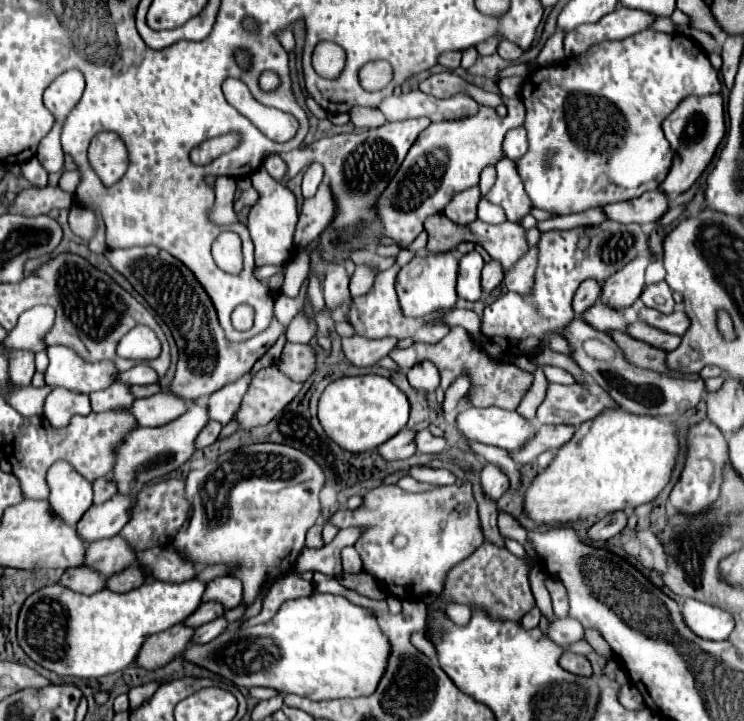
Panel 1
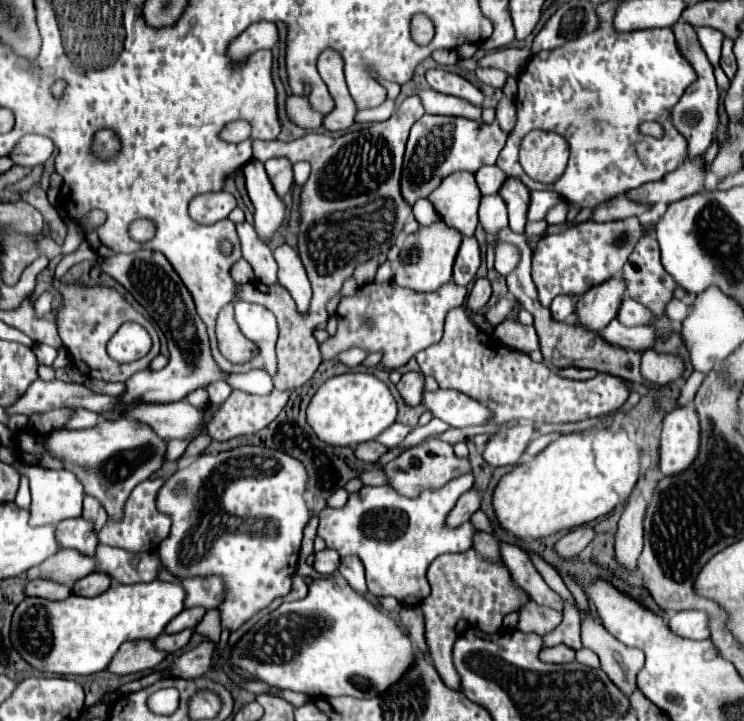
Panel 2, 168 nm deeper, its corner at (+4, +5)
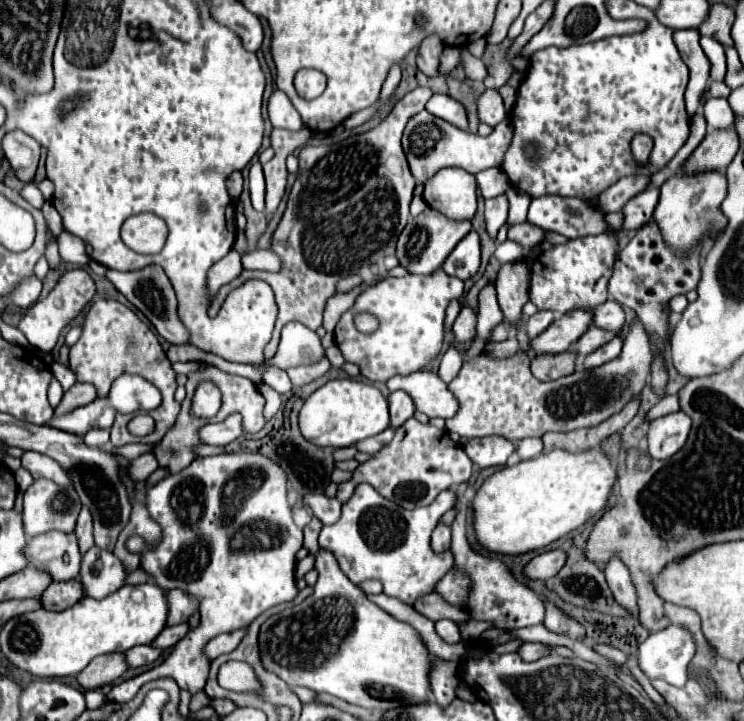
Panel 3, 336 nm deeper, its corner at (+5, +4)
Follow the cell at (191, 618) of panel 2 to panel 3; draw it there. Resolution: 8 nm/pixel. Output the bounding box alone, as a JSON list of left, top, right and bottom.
[151,624,187,650]

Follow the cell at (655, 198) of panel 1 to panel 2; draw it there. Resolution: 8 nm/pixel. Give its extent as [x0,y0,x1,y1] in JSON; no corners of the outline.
[624,161,704,207]

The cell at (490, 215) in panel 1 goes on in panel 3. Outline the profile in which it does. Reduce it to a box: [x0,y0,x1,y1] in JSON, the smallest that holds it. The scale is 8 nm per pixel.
[485,194,509,238]

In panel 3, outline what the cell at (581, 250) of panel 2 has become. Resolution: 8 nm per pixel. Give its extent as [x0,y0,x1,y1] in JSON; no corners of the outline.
[529,234,617,314]

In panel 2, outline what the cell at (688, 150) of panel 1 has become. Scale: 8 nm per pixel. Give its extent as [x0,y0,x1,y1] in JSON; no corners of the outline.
[670,19,718,159]

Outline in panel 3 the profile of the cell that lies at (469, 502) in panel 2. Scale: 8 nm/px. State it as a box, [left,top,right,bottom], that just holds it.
[431,524,451,552]

